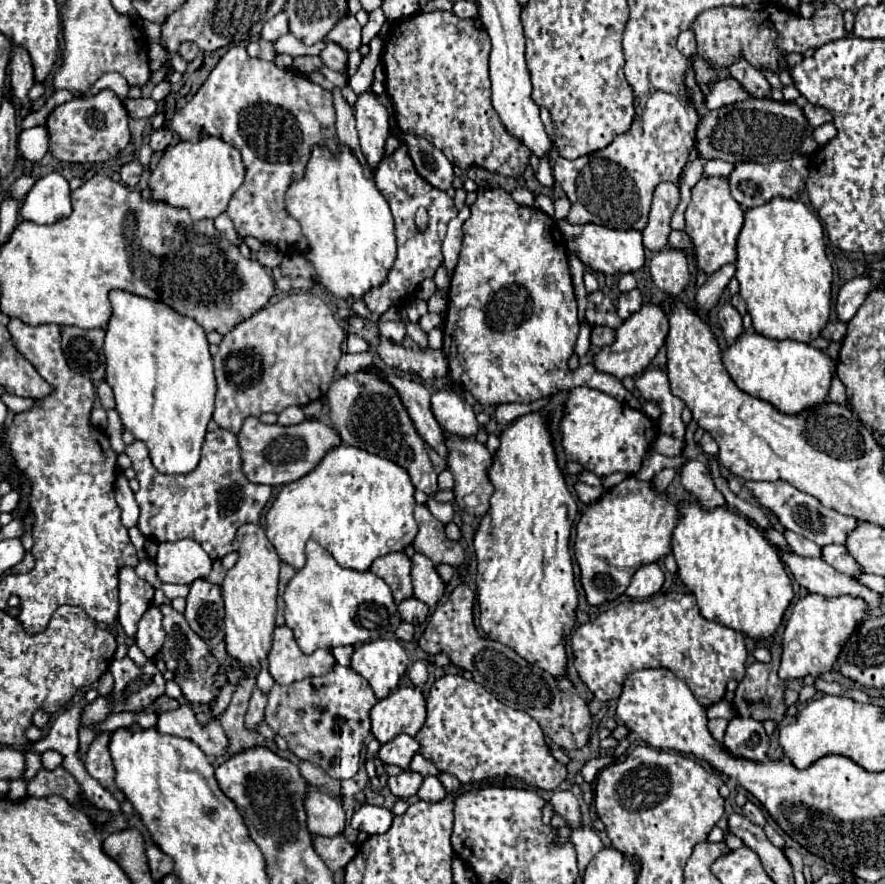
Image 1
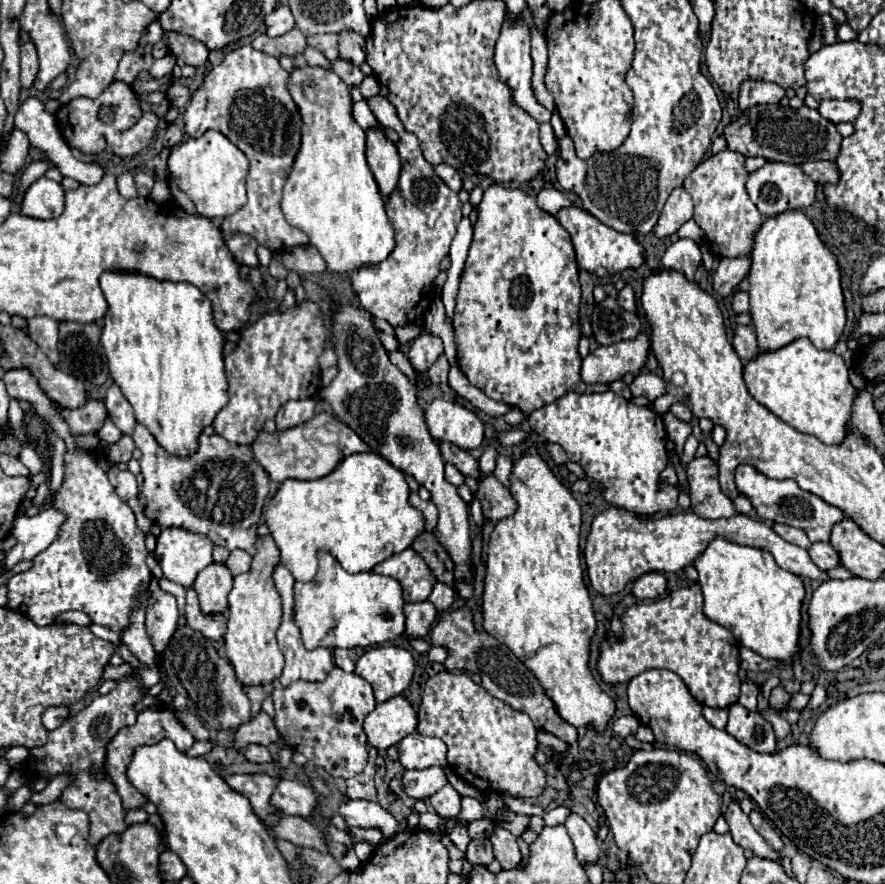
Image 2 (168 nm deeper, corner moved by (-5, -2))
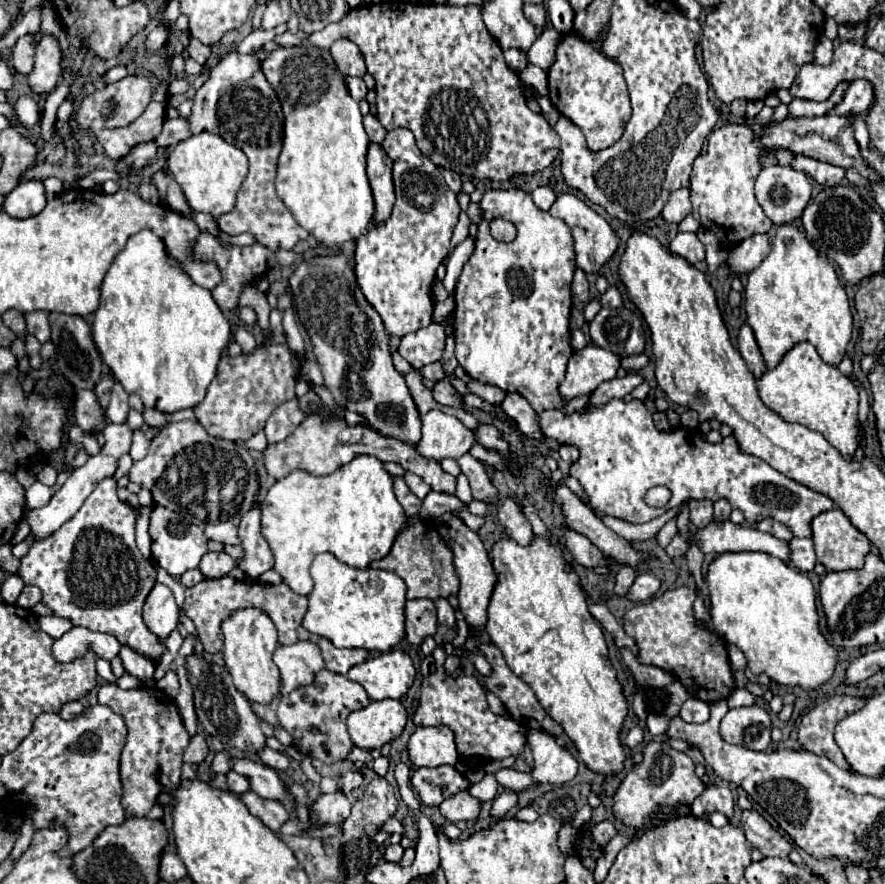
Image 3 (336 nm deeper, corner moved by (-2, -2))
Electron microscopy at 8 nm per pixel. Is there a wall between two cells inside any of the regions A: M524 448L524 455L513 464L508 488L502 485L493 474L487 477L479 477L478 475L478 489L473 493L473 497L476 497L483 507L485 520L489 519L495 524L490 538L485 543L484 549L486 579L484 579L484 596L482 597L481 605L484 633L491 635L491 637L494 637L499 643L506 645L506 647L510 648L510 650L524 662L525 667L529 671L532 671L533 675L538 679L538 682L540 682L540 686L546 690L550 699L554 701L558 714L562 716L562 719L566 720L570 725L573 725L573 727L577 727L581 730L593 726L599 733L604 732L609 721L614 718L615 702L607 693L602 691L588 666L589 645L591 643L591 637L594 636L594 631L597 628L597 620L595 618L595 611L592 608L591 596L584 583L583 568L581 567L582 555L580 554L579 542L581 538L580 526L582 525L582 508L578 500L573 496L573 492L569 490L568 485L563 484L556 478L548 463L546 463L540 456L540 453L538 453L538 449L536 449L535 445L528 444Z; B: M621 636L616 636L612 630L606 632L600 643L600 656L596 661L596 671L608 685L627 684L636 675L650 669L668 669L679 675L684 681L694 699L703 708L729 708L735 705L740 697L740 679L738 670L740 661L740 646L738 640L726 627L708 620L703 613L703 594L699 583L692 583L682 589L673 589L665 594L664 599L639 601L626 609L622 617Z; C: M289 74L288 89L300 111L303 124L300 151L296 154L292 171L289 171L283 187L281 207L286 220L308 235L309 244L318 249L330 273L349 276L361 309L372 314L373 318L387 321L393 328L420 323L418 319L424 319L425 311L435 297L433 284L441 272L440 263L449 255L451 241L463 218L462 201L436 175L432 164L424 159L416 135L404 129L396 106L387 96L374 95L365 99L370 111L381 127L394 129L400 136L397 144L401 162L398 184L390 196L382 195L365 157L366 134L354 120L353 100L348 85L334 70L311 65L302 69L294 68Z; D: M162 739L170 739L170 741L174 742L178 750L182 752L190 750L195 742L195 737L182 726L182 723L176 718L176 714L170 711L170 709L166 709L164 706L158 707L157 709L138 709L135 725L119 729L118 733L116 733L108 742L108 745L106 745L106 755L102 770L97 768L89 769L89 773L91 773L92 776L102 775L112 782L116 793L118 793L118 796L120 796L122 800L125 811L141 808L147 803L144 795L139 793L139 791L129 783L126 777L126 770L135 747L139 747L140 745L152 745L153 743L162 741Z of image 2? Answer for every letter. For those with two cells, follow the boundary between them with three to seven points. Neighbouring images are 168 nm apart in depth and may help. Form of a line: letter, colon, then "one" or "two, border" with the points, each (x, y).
A: two, border (506, 488), (515, 500), (515, 510), (494, 523)
B: one
C: two, border (386, 197), (384, 206), (395, 231), (395, 245), (380, 262), (357, 268), (348, 275)
D: one

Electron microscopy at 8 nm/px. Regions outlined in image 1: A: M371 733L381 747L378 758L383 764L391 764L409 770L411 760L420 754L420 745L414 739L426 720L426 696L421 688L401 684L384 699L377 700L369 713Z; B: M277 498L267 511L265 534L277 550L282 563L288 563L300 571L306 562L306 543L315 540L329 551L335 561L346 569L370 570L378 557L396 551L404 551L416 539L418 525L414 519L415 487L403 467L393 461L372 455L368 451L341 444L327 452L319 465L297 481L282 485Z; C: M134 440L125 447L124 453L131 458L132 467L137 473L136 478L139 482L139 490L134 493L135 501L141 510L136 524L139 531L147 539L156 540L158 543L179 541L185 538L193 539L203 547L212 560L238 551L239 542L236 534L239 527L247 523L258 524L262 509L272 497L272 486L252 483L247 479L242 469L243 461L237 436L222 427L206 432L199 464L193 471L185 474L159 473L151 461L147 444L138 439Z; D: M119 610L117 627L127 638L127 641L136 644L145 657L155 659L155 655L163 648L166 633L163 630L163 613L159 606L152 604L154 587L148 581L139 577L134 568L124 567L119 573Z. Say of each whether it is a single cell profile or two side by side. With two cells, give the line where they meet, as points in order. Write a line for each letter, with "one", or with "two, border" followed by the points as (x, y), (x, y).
A: two, border (413, 736), (401, 732), (381, 744)
B: one
C: one
D: two, border (152, 604), (138, 620), (137, 630), (132, 641)

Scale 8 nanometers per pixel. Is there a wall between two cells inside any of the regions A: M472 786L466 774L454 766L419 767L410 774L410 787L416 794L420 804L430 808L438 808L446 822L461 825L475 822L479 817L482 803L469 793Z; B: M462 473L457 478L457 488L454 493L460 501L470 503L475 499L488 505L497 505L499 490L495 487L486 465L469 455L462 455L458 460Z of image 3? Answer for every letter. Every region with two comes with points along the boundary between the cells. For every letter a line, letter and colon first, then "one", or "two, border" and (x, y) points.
A: two, border (467, 790), (460, 790), (446, 798), (438, 808)
B: two, border (462, 471), (468, 479), (473, 498)

